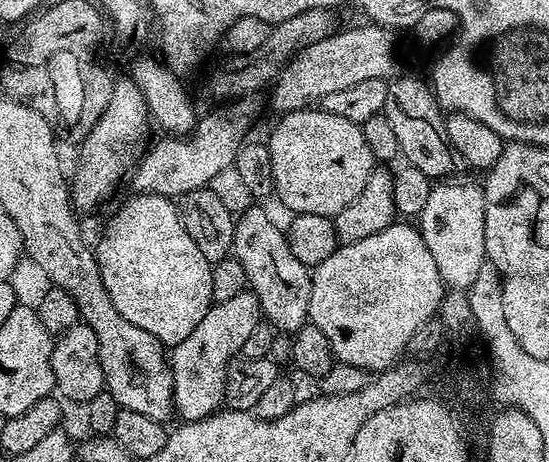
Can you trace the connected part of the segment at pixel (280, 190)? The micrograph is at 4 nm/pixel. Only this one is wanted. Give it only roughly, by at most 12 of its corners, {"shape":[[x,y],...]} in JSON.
{"shape":[[322,108],[266,138],[275,197],[332,218],[374,168],[361,123]]}

